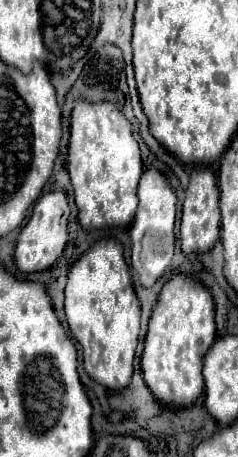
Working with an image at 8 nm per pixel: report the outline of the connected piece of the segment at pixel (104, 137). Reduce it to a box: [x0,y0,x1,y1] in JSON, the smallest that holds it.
[66,100,144,230]

